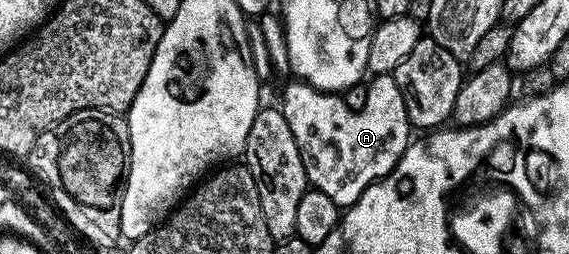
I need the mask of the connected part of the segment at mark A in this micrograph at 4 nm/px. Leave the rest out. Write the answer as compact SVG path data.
M395 74L378 75L371 81L373 83L367 84L366 109L361 111L351 111L339 94L319 91L309 83L299 81L285 85L284 100L278 103L286 117L286 125L290 125L290 133L294 133L294 141L298 141L298 153L302 157L309 184L315 190L326 193L326 197L342 209L353 207L368 186L390 174L410 142L406 101L402 101L402 89L398 89Z

